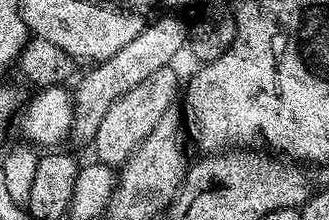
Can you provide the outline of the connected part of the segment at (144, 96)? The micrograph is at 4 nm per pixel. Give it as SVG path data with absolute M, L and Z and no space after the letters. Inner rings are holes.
M170 66L160 68L160 72L152 72L152 76L148 76L148 80L142 81L141 84L136 84L132 92L124 92L124 96L120 96L116 104L112 104L108 112L104 112L104 120L100 120L100 128L96 128L92 143L93 157L106 166L121 167L150 135L152 128L160 124L164 112L175 105L174 97L177 94L179 97L180 82L178 86L178 74Z

